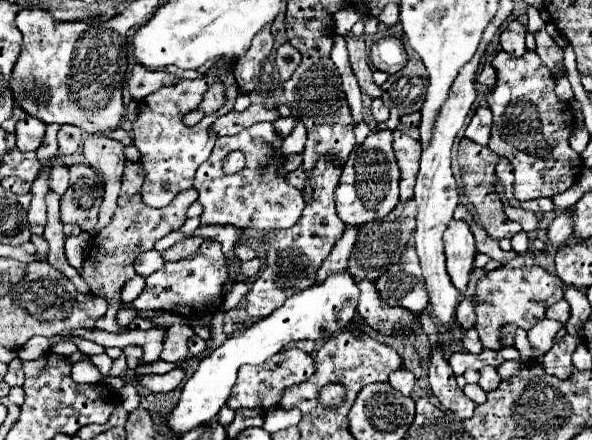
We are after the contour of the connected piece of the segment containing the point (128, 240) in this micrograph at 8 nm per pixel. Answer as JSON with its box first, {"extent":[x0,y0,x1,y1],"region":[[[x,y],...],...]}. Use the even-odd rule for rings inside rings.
{"extent":[81,162,197,334],"region":[[[127,162],[125,174],[123,174],[121,194],[119,194],[119,200],[117,200],[117,210],[115,210],[111,222],[101,232],[97,232],[93,236],[91,252],[85,258],[83,270],[81,270],[81,276],[89,284],[91,292],[95,296],[103,296],[109,304],[105,316],[101,316],[97,320],[97,328],[105,330],[105,332],[117,332],[117,334],[125,332],[125,328],[117,324],[117,312],[123,304],[121,302],[121,288],[125,286],[127,280],[131,280],[135,276],[135,266],[133,266],[135,258],[141,252],[151,250],[155,246],[155,242],[161,240],[171,230],[181,228],[187,220],[185,218],[187,208],[197,200],[197,192],[193,188],[189,188],[189,190],[183,190],[181,194],[177,194],[175,200],[167,208],[159,208],[159,210],[147,208],[141,202],[141,182],[143,182],[143,178],[145,178],[145,174],[141,170],[141,164]]]}

